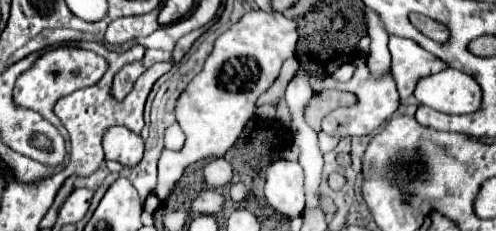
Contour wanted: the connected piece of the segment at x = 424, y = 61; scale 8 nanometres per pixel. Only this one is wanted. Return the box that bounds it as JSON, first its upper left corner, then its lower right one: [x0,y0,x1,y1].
[388,36,446,98]

